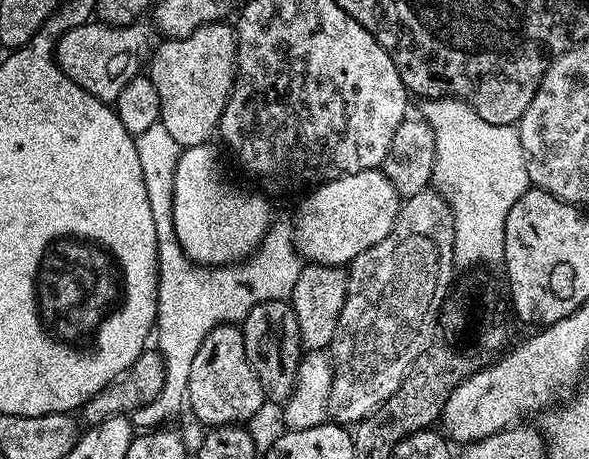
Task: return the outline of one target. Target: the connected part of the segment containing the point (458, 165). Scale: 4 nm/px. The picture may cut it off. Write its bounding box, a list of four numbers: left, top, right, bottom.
[423,98,530,269]

